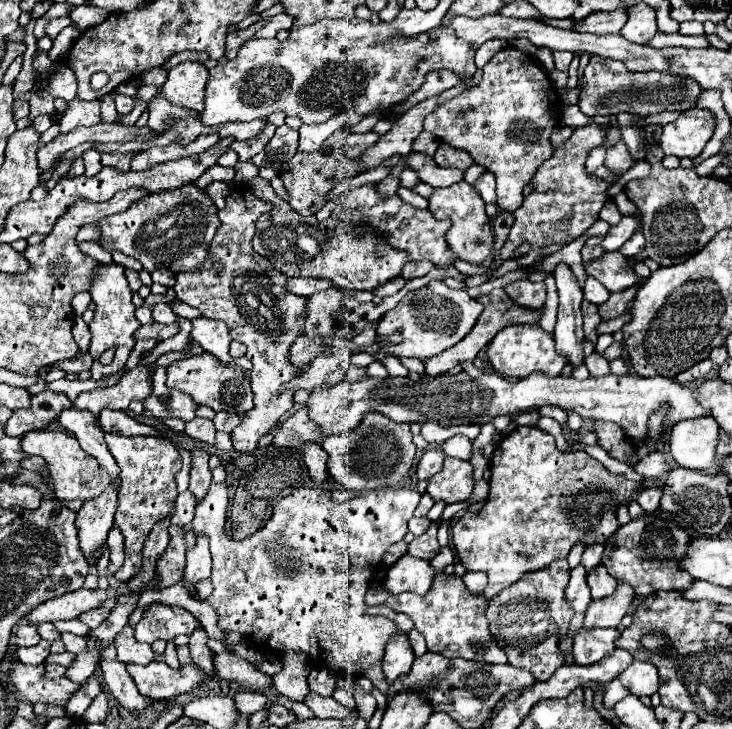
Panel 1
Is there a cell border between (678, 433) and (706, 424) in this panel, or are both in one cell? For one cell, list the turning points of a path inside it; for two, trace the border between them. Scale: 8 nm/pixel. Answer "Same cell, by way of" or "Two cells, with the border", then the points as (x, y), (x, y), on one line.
Same cell, by way of (693, 428)

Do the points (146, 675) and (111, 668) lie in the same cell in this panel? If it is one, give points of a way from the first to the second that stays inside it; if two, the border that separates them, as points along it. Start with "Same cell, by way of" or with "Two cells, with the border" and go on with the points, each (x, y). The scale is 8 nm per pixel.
Two cells, with the border (126, 665), (127, 673), (134, 680), (140, 694), (151, 698), (153, 701)

